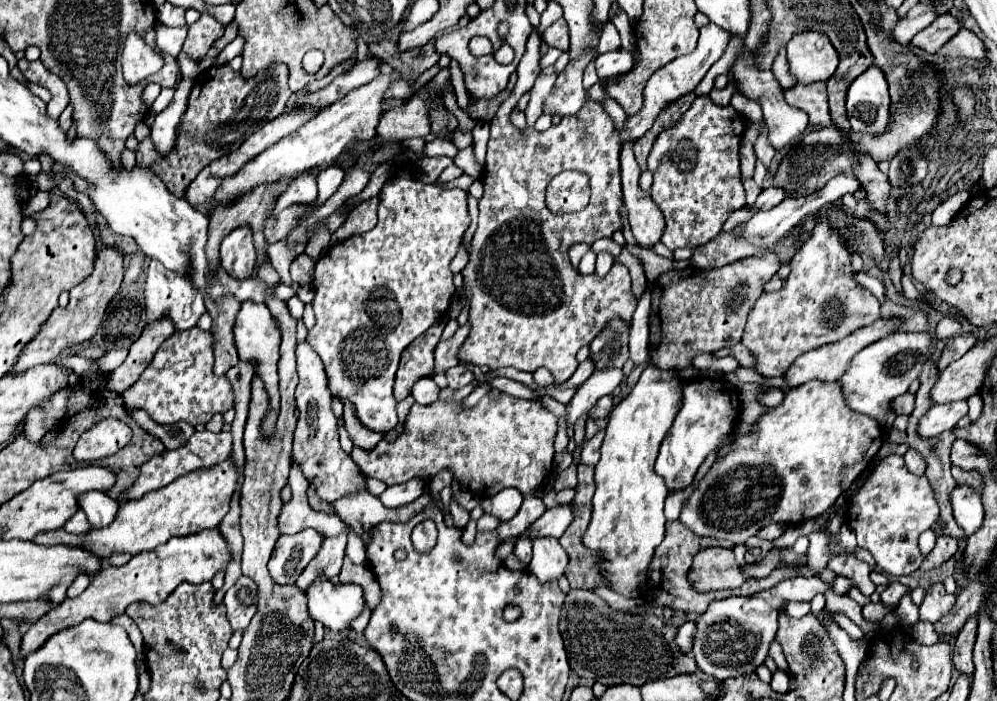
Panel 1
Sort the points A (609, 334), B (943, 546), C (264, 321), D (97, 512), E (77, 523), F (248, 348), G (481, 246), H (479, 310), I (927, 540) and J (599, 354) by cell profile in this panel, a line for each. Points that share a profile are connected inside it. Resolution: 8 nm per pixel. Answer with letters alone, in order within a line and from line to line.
A J
B
C F
D
E
G H
I

